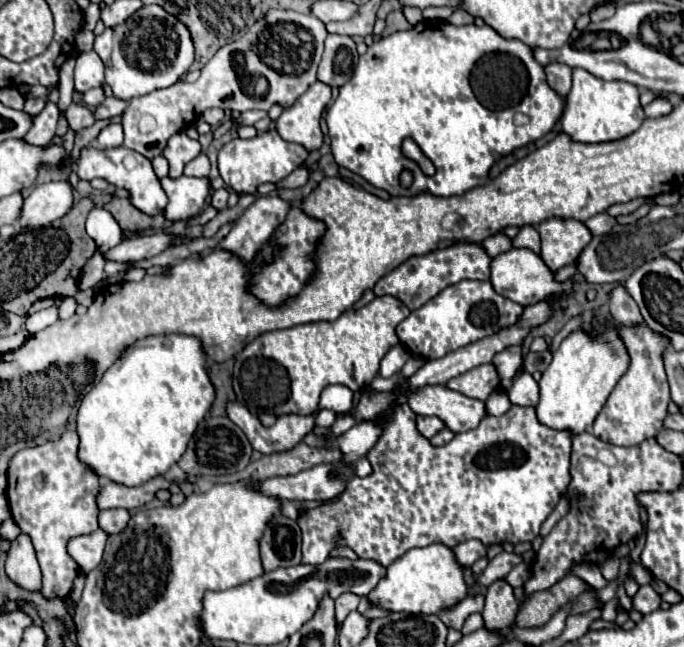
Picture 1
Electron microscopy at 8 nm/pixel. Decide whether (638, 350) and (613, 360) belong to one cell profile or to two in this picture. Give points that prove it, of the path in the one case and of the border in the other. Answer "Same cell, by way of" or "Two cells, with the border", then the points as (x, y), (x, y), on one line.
Two cells, with the border (620, 379), (620, 377), (627, 371), (629, 365), (629, 356), (627, 356), (626, 348), (623, 348), (622, 340), (619, 340), (619, 337)

